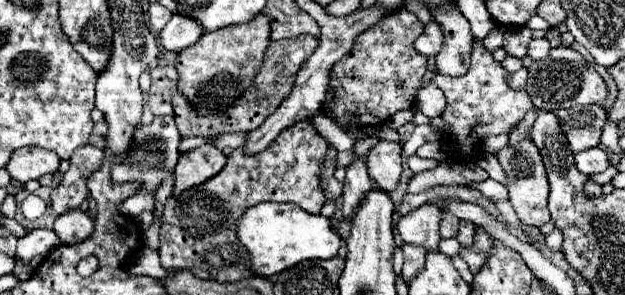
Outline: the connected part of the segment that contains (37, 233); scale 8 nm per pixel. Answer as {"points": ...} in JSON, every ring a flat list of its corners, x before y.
{"points":[[38,228,38,230,30,230,24,238,18,240,16,256,20,256,24,264,28,264,32,256,48,254,52,248,58,248,58,246,60,246,60,238,56,238,54,230]]}

